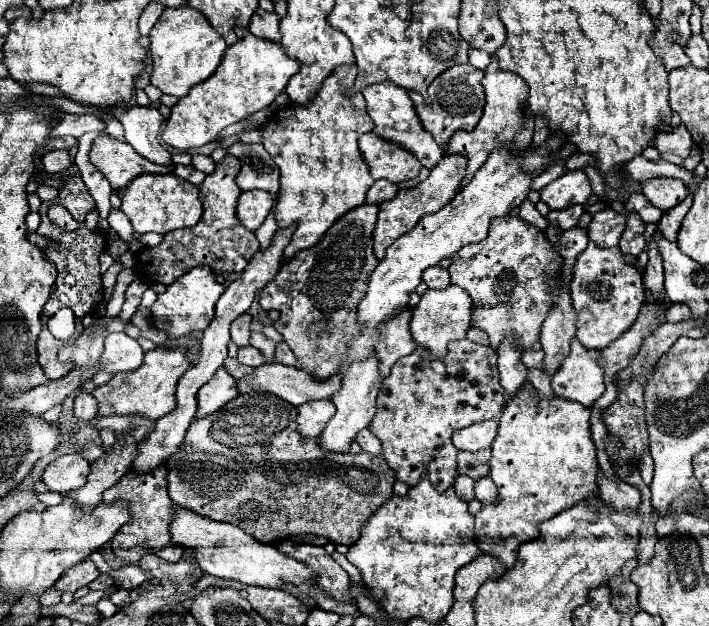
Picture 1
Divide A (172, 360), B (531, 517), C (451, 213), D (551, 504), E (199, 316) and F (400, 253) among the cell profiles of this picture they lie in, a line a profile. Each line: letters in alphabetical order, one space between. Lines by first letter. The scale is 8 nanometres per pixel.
A
B D
C F
E

